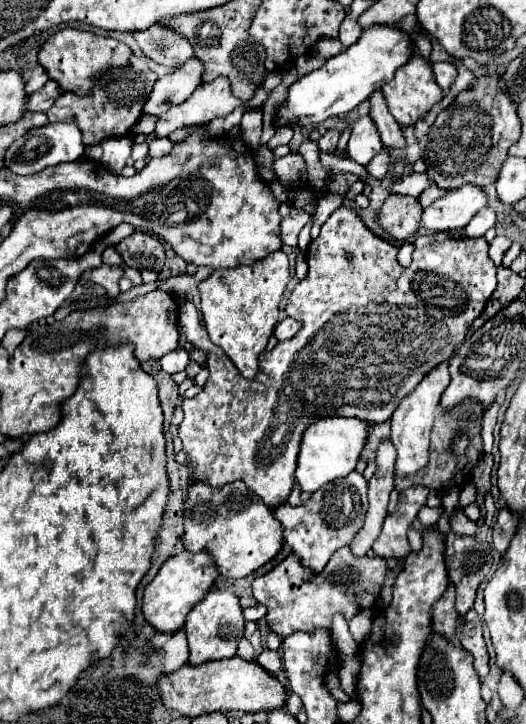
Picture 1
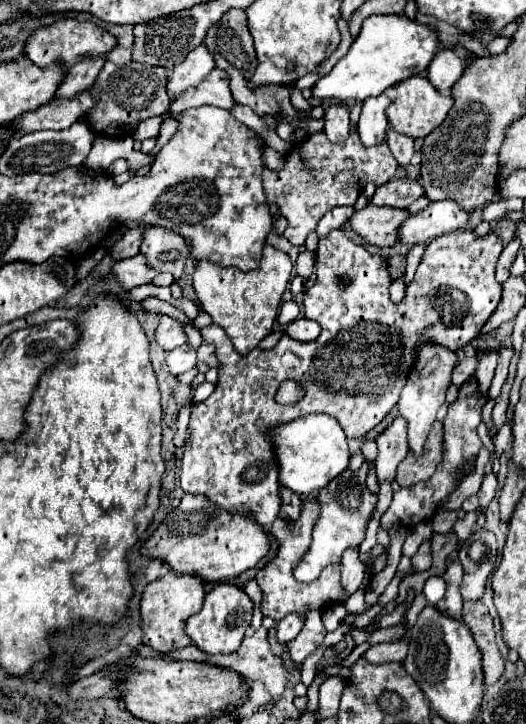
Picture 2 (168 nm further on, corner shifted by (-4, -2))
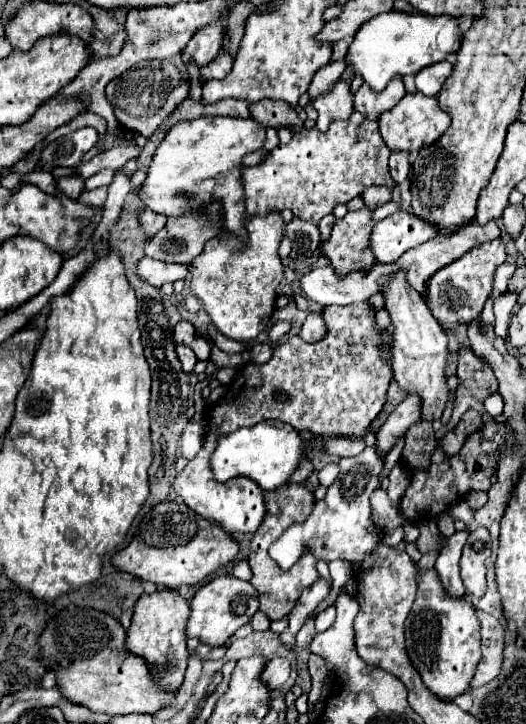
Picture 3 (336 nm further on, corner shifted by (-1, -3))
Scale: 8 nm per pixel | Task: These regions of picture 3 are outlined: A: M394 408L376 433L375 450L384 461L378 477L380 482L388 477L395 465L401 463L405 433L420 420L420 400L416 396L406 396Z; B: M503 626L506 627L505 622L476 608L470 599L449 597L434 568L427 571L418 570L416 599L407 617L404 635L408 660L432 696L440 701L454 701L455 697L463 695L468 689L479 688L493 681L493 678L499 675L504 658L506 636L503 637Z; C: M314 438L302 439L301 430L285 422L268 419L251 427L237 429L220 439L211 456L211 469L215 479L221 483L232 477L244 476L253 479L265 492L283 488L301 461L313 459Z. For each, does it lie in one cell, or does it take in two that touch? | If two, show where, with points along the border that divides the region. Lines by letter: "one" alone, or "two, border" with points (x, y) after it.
A: two, border (404, 434), (393, 447), (383, 459)
B: two, border (475, 607), (481, 655), (470, 680), (470, 687)
C: one

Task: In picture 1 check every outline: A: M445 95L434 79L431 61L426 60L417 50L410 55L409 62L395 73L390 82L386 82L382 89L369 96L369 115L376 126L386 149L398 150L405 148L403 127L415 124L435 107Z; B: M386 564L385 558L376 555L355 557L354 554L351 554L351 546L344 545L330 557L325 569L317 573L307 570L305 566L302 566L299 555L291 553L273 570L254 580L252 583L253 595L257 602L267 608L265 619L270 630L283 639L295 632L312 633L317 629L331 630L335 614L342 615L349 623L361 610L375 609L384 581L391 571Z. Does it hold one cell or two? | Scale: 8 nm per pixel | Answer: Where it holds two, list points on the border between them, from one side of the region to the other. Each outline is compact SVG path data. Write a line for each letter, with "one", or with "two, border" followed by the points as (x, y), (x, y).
A: two, border (381, 89), (380, 91), (385, 100), (387, 110), (402, 127)
B: one

